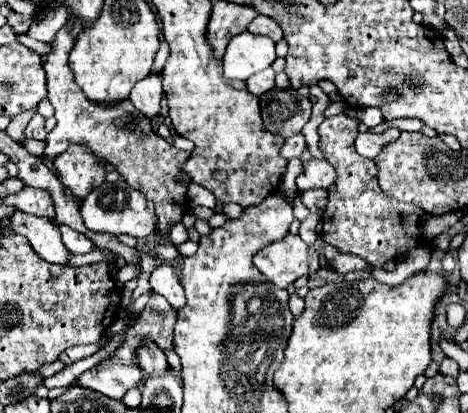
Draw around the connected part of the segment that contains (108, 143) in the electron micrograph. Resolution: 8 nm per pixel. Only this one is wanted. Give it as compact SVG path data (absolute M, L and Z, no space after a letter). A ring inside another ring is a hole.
M65 24L51 44L51 54L45 56L47 96L55 108L57 126L49 132L45 140L43 158L53 160L61 152L65 152L69 144L75 142L89 146L95 156L105 158L109 164L113 164L117 172L125 176L125 182L131 184L131 188L139 188L141 192L145 192L147 200L155 204L155 212L159 216L159 232L169 234L169 226L173 222L181 222L183 212L189 210L187 184L191 180L187 180L187 176L181 176L179 172L179 164L183 164L189 154L177 150L171 142L157 136L151 128L151 122L143 114L139 114L131 100L115 106L97 106L95 102L85 100L83 90L73 80L73 74L67 66L73 44L75 40L69 34L69 24ZM177 178L181 178L181 182L177 182Z

